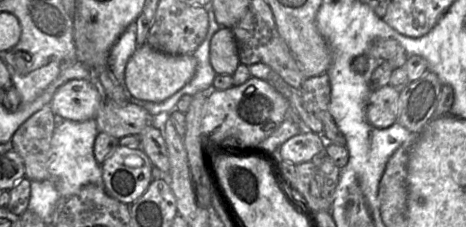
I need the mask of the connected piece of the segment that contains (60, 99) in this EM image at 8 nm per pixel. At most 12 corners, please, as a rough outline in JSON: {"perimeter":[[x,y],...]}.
{"perimeter":[[73,79],[50,108],[65,120],[95,119],[104,98],[94,83]]}

